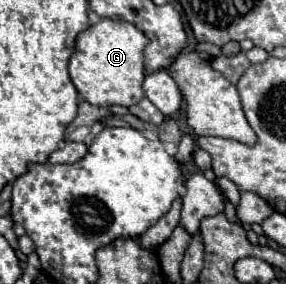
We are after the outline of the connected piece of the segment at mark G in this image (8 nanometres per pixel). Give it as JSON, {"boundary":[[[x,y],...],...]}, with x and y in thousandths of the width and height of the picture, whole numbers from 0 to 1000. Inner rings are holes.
{"boundary":[[[353,67],[318,88],[304,109],[269,123],[262,187],[241,215],[241,264],[280,345],[318,370],[437,370],[458,377],[486,363],[507,327],[493,292],[507,278],[500,236],[500,165],[514,158],[514,130],[472,88],[437,74]]]}

